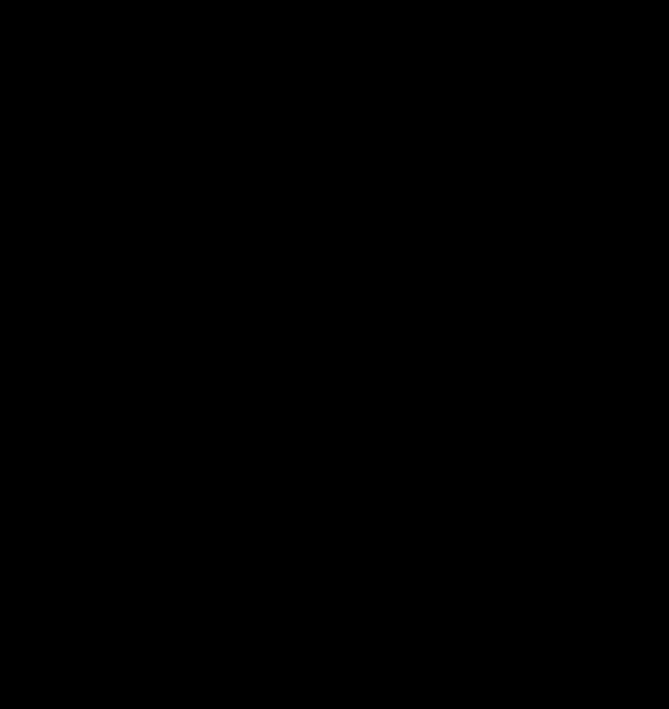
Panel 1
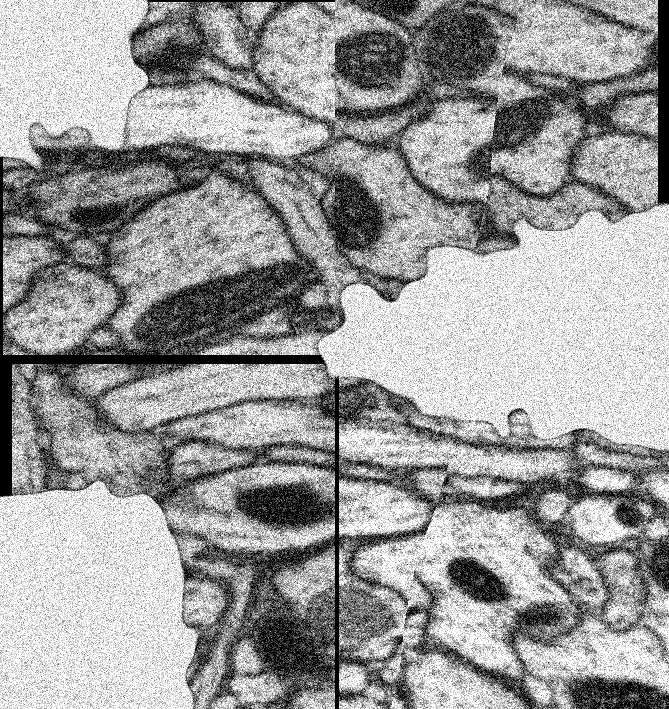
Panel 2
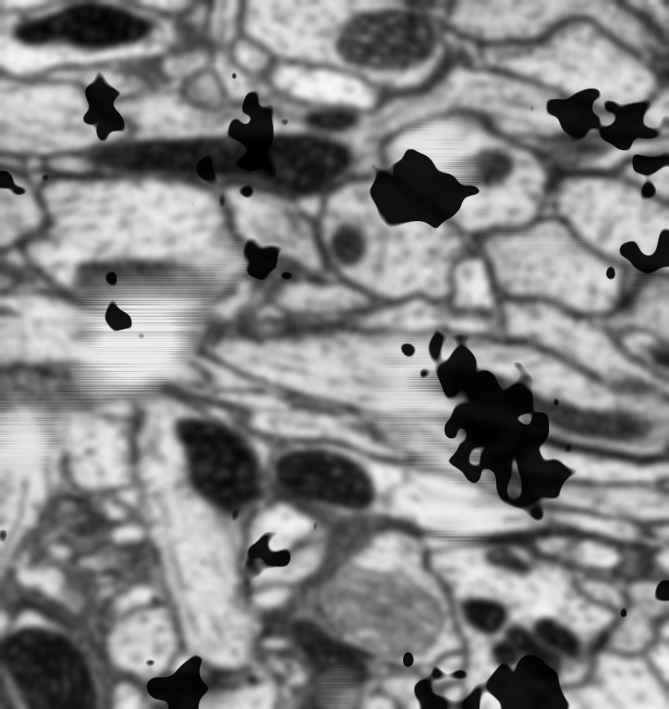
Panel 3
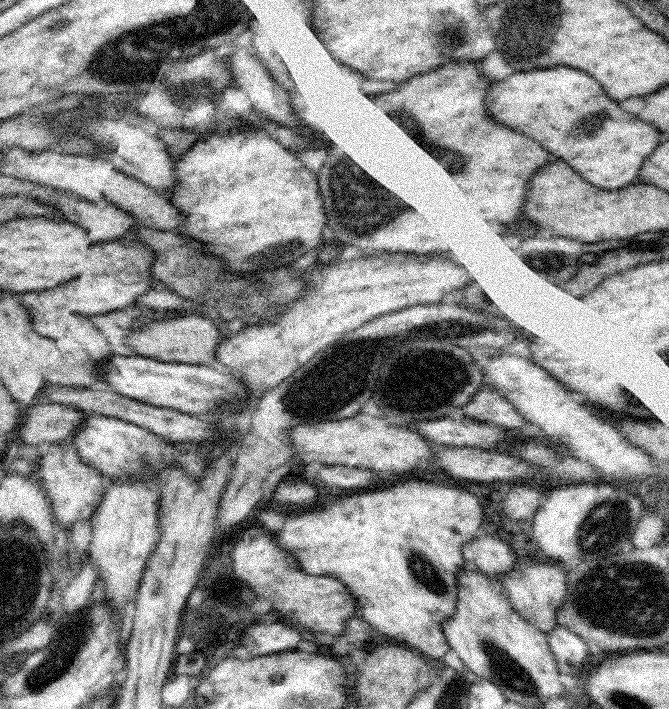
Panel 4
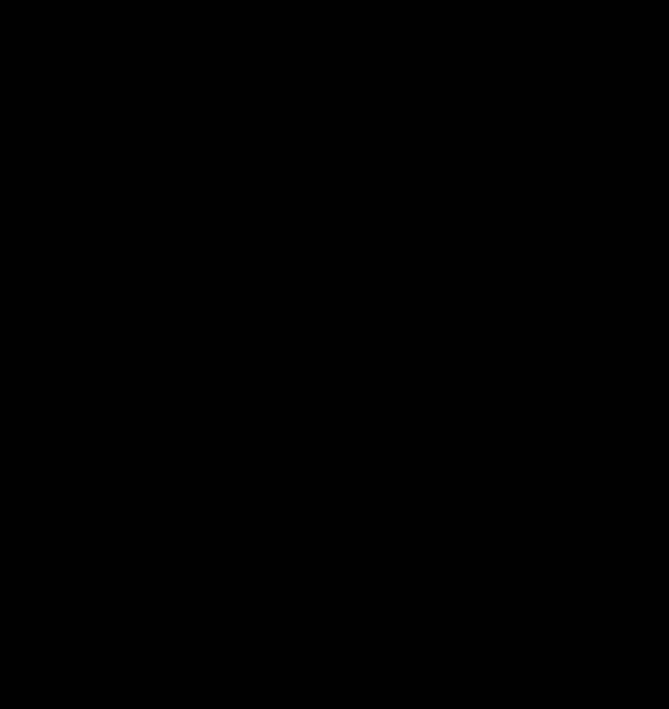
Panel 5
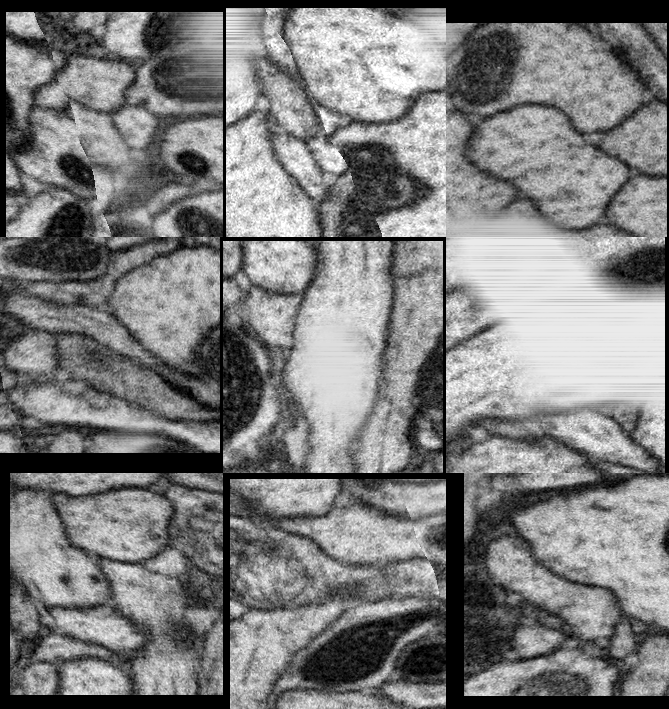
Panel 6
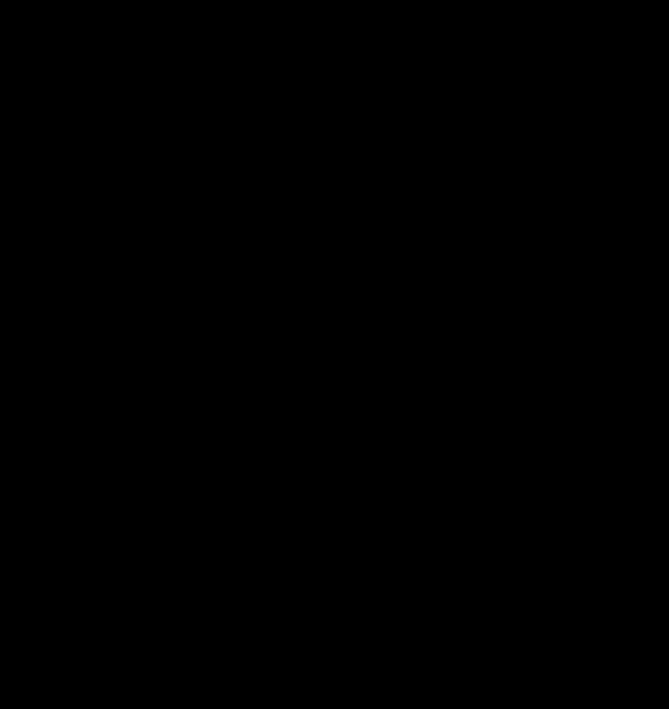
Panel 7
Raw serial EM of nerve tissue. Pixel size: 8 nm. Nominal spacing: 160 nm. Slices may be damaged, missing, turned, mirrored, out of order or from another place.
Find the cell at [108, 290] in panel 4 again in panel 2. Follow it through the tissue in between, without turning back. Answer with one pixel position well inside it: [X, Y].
[58, 317]

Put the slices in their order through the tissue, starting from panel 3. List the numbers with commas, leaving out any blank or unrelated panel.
3, 2, 4, 6

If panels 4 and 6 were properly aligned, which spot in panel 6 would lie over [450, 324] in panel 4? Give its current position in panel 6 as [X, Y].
[25, 277]

